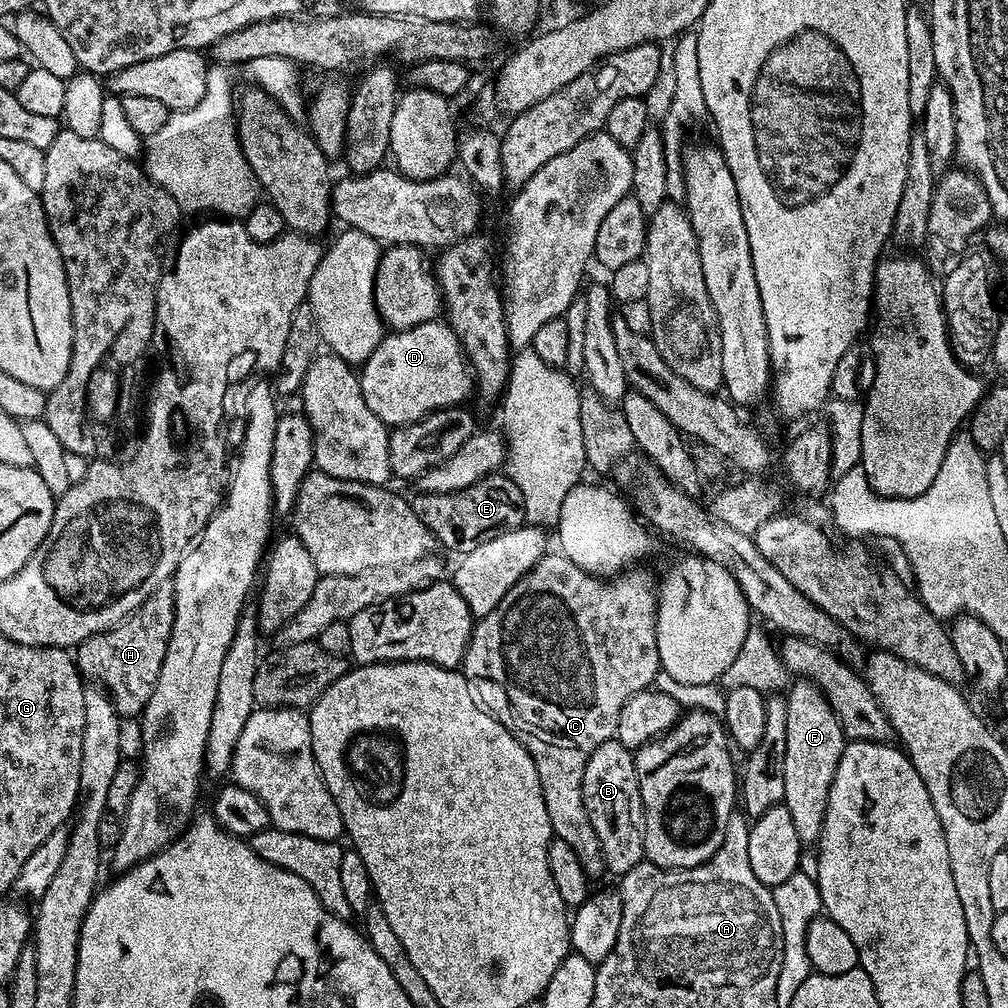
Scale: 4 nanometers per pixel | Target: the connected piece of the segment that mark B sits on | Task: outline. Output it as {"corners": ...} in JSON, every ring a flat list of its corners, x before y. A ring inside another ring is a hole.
{"corners":[[615,738,602,742,602,746,590,754,590,762,586,762,586,774,582,774,582,798,590,826,594,826,598,842,602,842,607,871,613,872,616,878,623,878,645,859,644,807,633,749,622,746]]}

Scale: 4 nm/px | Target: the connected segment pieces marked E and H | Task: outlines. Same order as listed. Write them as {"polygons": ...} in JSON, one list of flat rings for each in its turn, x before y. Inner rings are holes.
{"polygons":[[[493,474,483,477,465,489,454,490,453,493,423,493,411,501,414,514,422,518,422,522,441,545,444,544,455,554,463,554,474,550,474,546,482,546,482,542,490,542,490,538,498,538,515,528,525,527,524,503,522,490,514,486,514,482,506,474]],[[171,583,163,584,119,624,75,645,76,667,89,681,102,685,120,717,139,717,150,702,150,694,154,694,154,686,166,658,175,613,176,594]]]}

